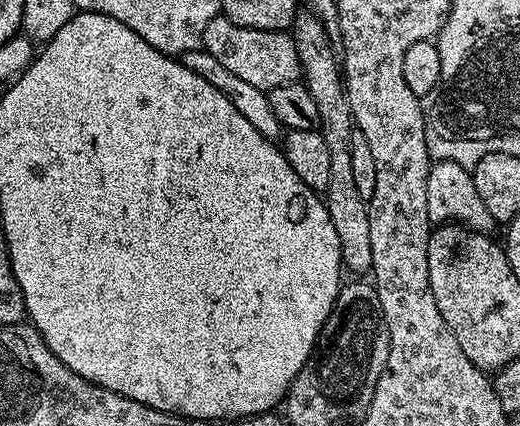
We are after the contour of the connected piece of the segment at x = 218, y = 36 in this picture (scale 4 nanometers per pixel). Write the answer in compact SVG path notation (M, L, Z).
M218 16L206 24L204 45L202 47L214 60L222 63L222 68L234 72L246 80L246 84L254 84L254 88L270 91L282 84L290 84L301 77L298 52L294 48L291 37L278 30L255 30L234 24L234 20Z

